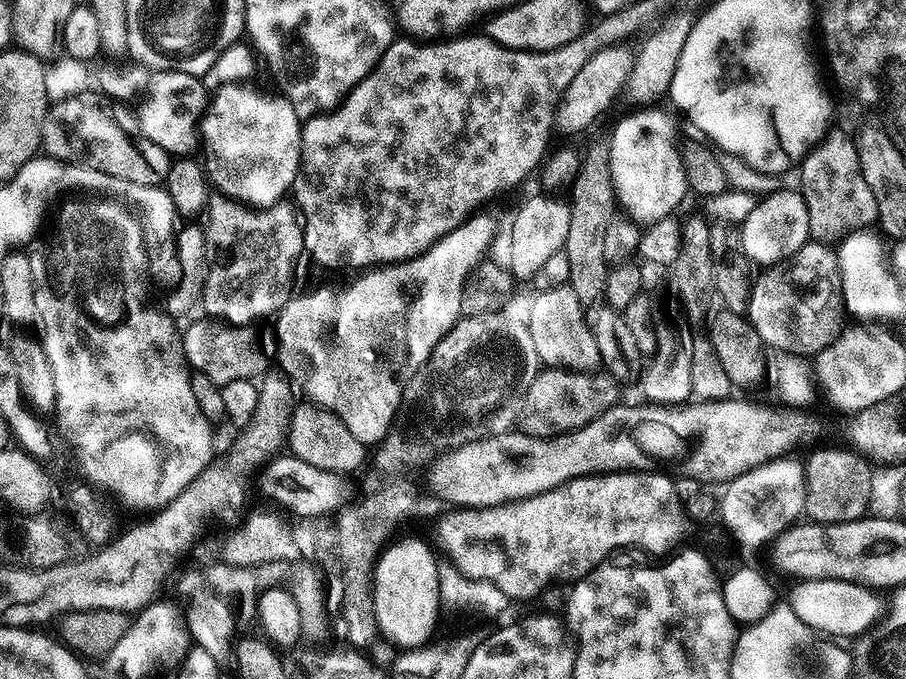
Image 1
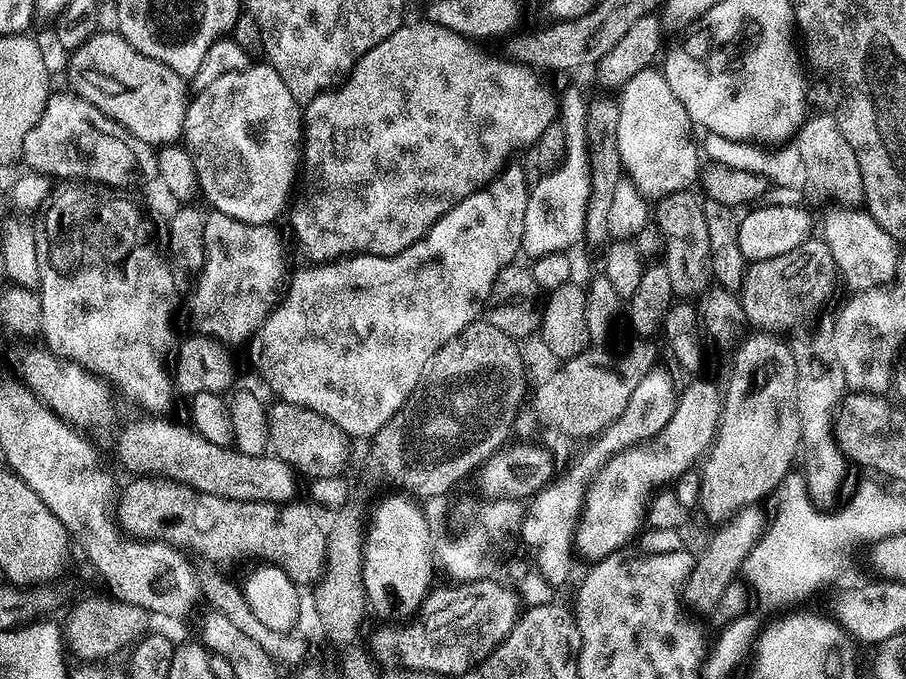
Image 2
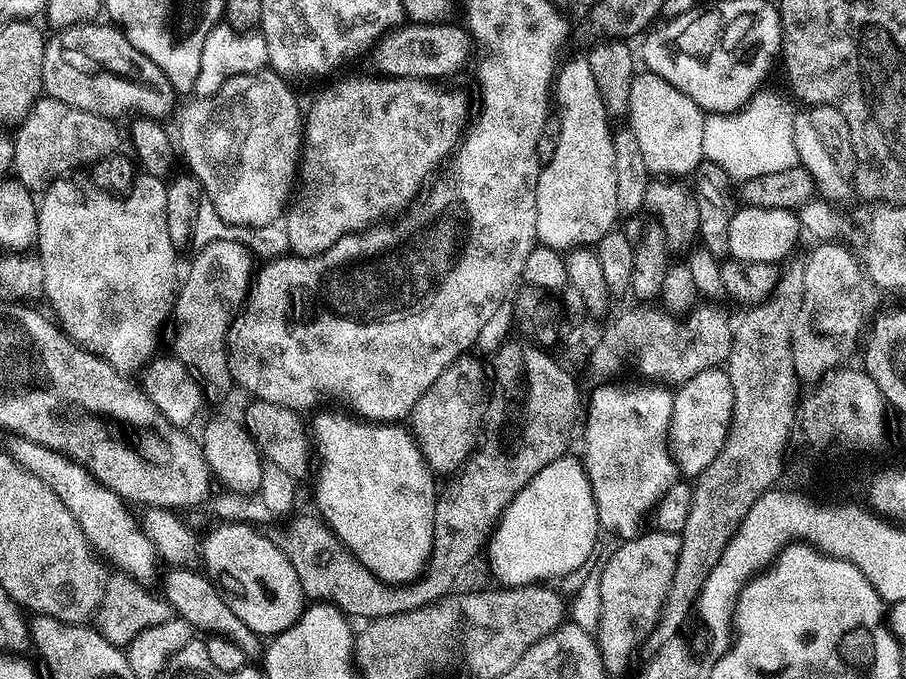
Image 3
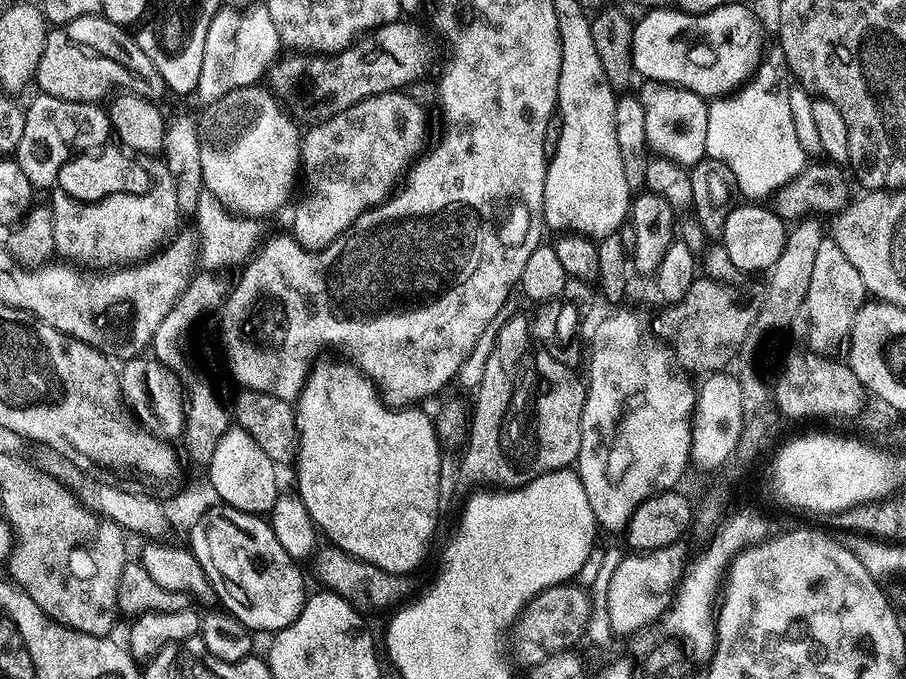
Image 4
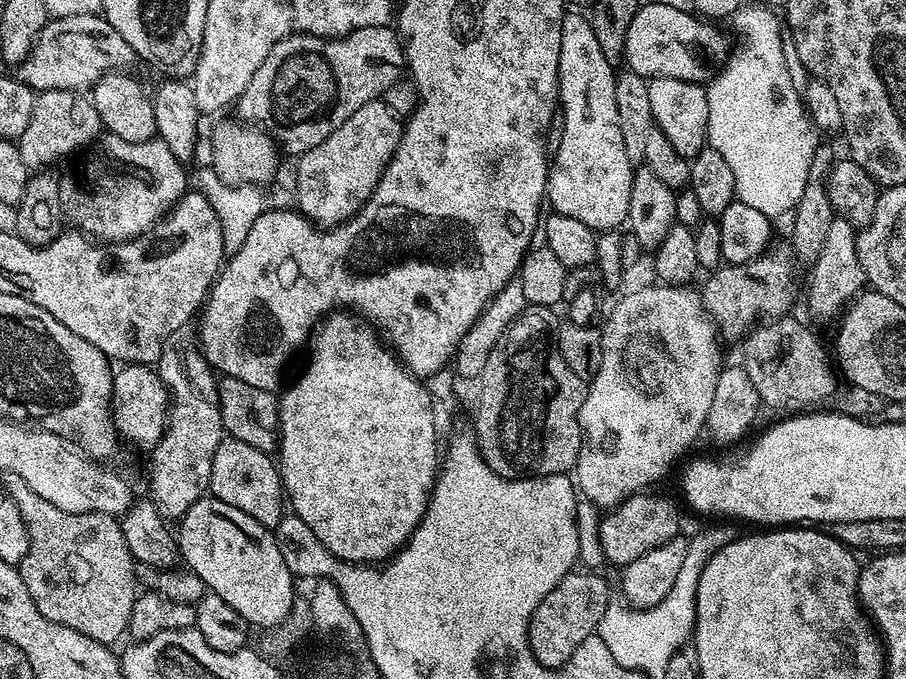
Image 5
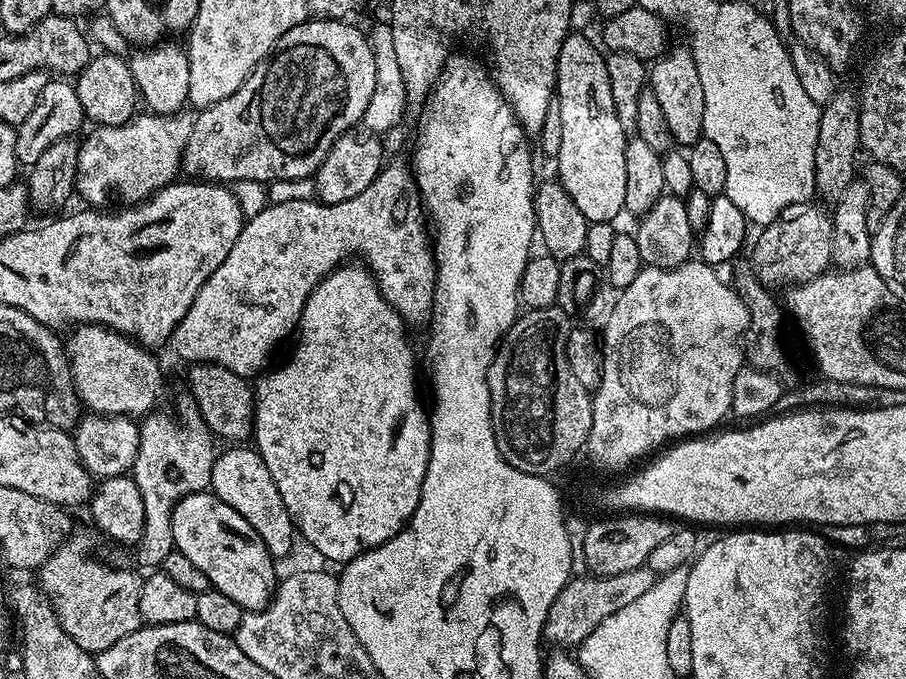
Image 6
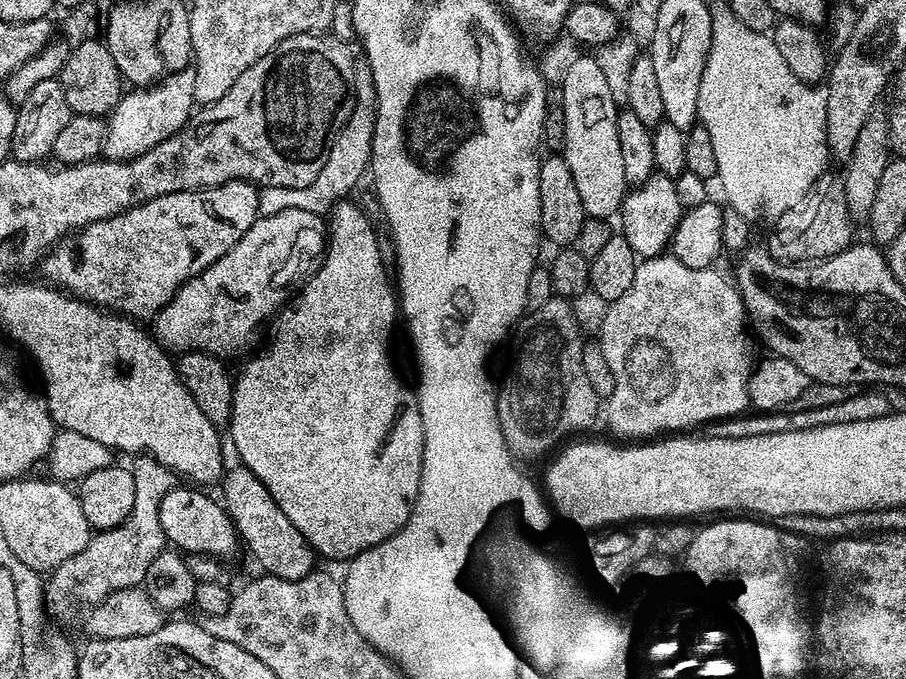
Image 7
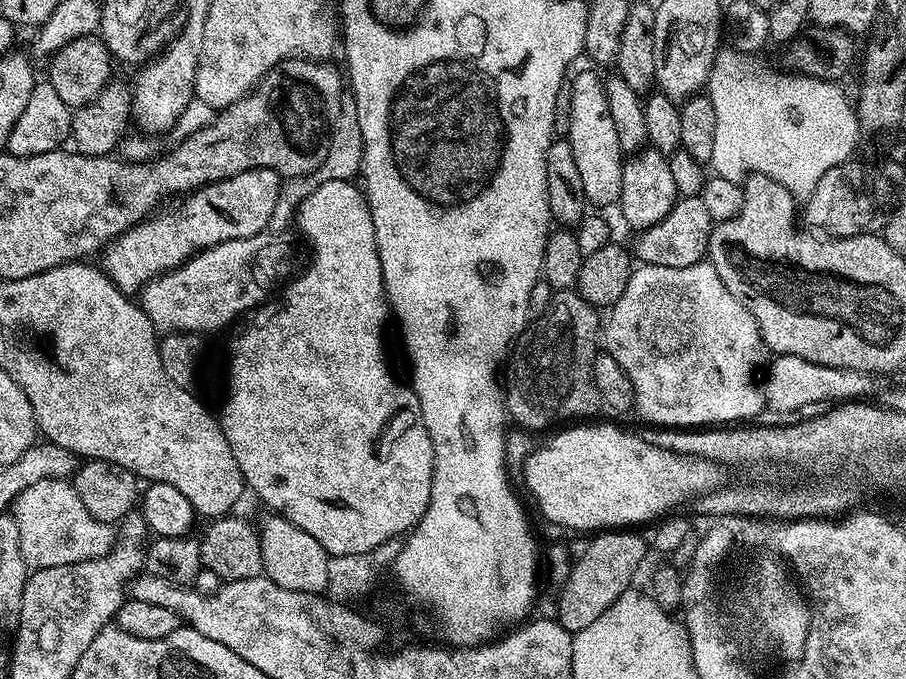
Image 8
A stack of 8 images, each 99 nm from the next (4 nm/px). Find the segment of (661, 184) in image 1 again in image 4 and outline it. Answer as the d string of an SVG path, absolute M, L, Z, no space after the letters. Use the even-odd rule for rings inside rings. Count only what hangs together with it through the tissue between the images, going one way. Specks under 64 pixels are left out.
M648 82L638 92L646 110L646 142L656 156L664 156L685 166L696 164L706 156L706 122L709 101L674 84Z

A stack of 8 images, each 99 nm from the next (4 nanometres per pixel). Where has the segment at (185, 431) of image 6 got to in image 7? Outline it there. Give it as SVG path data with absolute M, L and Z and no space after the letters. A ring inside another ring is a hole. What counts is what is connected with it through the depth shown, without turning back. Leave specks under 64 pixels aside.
M140 454L133 460L136 461L131 461L130 467L134 478L134 510L118 526L105 532L97 531L86 550L78 550L74 558L66 558L66 562L52 569L45 590L49 617L61 616L64 620L72 620L79 608L101 604L118 590L141 587L146 570L150 570L150 562L166 551L159 511L162 510L162 498L177 487L178 477L153 456Z

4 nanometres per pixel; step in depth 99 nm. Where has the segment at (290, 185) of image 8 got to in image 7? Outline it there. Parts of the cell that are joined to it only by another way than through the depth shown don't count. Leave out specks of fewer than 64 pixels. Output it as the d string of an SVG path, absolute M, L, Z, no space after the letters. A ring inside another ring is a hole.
M366 58L359 59L355 64L355 82L353 84L353 103L350 118L345 122L342 130L336 135L334 142L331 144L326 158L326 163L322 166L321 173L315 178L310 186L304 188L288 187L266 187L261 189L259 196L260 216L269 216L270 214L282 213L284 209L310 210L311 213L327 213L336 203L339 203L360 180L365 176L371 165L373 150L373 132L374 122L376 121L377 108L377 90L371 77L369 62Z

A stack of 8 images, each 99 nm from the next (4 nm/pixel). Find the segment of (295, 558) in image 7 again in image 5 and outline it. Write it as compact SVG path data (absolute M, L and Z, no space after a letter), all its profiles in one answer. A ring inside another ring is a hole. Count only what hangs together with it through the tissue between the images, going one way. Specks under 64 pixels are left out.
M225 438L220 443L214 454L208 487L217 500L226 502L226 506L235 506L237 510L242 510L242 514L250 514L250 518L270 529L275 529L286 508L277 461L267 452L246 446L246 442Z

